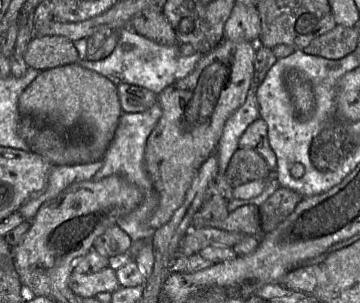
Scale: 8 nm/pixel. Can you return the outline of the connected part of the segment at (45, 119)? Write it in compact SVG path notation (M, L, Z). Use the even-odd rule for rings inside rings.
M81 60L43 70L22 92L18 100L21 116L38 126L49 126L67 132L82 125L88 134L90 162L102 159L110 146L123 113L117 86L105 76L81 65Z

